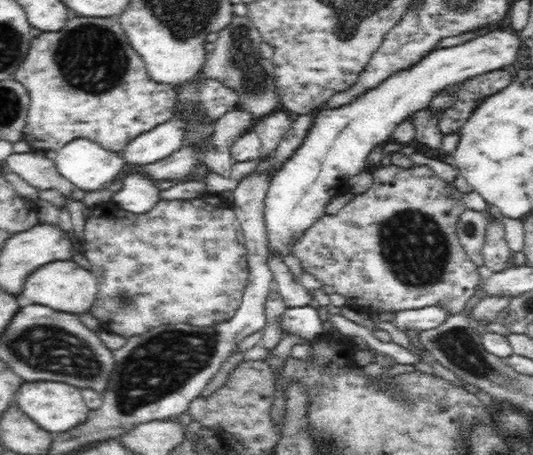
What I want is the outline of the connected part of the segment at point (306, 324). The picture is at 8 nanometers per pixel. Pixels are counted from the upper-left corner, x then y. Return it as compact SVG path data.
M307 305L299 308L286 308L279 327L284 335L297 334L312 343L324 335L322 323L317 309Z

